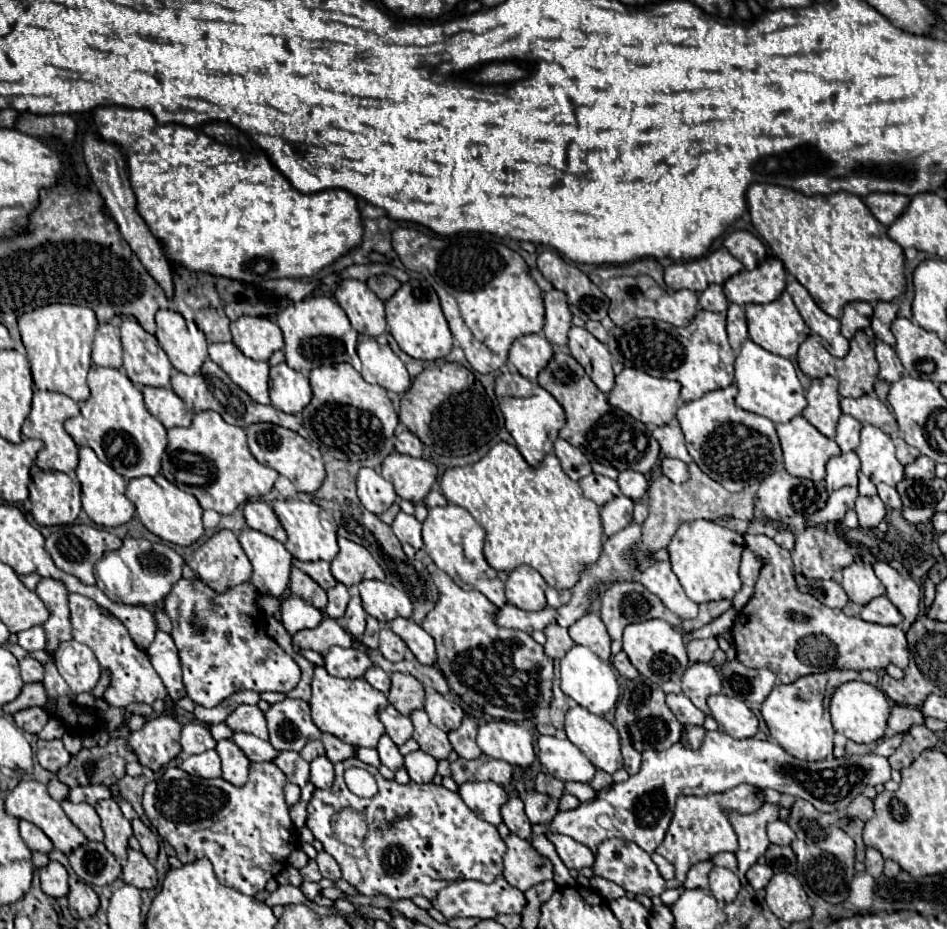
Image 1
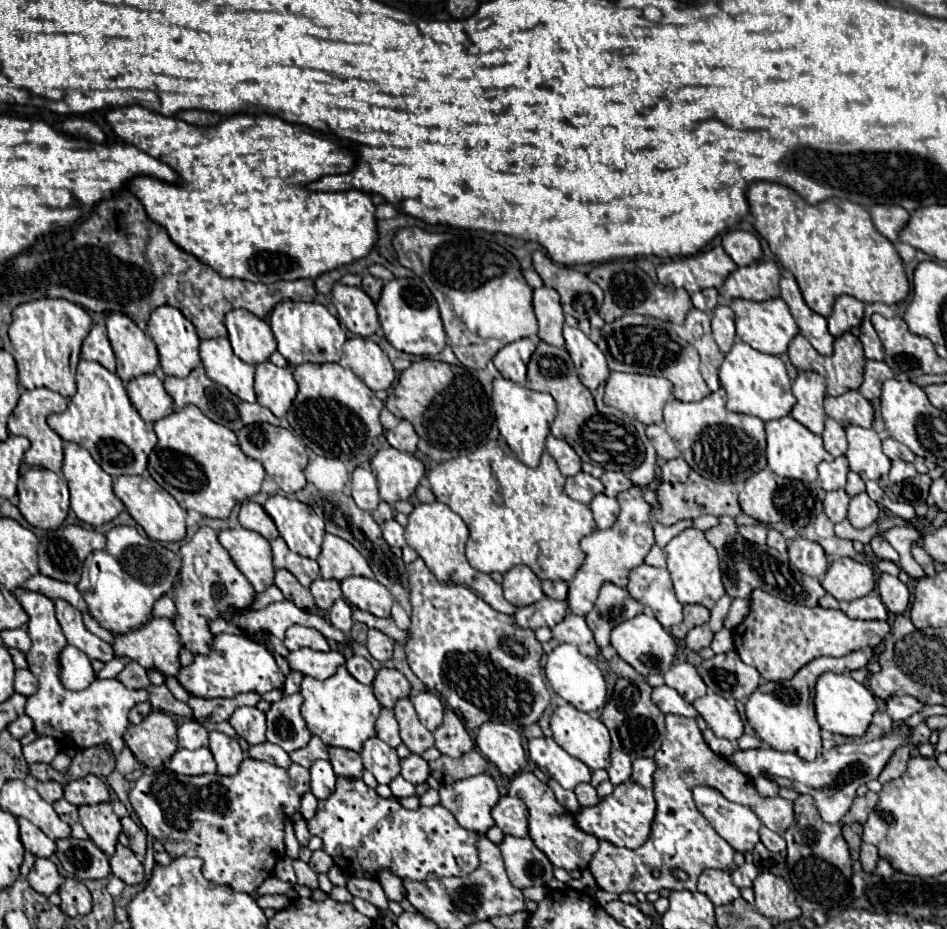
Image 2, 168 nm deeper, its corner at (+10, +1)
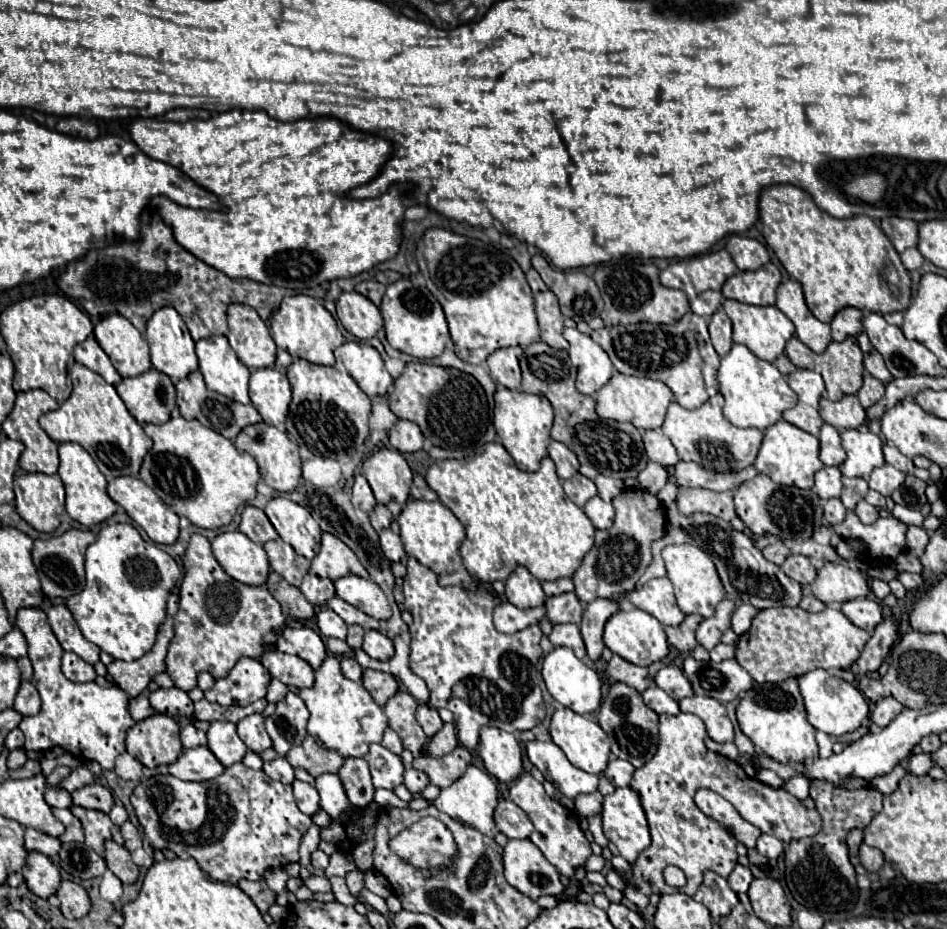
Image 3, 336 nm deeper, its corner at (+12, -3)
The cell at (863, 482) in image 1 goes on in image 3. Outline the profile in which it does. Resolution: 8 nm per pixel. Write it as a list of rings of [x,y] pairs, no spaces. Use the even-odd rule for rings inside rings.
[[[843,476],[843,494],[841,494],[841,502],[847,510],[853,510],[857,506],[859,500],[865,498],[867,494],[867,482],[863,478],[847,478]]]

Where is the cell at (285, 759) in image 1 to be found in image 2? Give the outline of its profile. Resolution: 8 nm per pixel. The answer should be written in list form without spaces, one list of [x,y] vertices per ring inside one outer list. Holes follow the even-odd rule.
[[[291,764],[291,766],[287,768],[287,774],[289,774],[289,778],[293,780],[293,790],[295,790],[299,796],[309,790],[309,772],[307,772],[303,766]]]

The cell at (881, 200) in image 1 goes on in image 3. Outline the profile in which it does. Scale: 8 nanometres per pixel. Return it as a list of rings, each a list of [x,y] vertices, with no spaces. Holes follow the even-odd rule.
[[[891,216],[887,220],[881,220],[881,228],[883,228],[883,232],[887,234],[887,238],[891,240],[891,244],[895,246],[895,250],[899,254],[907,248],[915,248],[917,242],[919,242],[915,220],[905,220],[905,218]]]

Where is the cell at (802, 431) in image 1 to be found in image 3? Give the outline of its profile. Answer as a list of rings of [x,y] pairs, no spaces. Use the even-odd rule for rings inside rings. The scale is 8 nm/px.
[[[779,420],[777,424],[765,430],[765,438],[755,460],[755,468],[761,474],[775,480],[777,484],[795,486],[801,490],[813,488],[813,474],[823,468],[823,462],[819,460],[819,440],[801,428],[785,420]]]

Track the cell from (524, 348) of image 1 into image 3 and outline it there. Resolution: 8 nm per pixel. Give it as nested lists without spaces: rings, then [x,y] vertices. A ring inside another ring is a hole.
[[[499,348],[489,358],[489,372],[495,384],[501,384],[509,390],[517,390],[521,386],[521,370],[519,370],[519,356],[523,350],[515,348]]]

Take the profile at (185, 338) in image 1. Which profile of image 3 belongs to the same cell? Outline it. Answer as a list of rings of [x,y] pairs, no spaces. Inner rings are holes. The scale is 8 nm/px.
[[[159,308],[147,322],[147,332],[145,338],[149,342],[149,350],[151,350],[151,362],[153,366],[167,374],[173,382],[187,378],[191,372],[197,370],[197,356],[195,356],[195,342],[185,326],[185,322],[181,320],[181,316],[177,314],[175,308]]]

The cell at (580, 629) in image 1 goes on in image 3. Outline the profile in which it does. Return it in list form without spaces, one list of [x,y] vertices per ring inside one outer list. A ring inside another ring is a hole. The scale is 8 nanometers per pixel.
[[[555,624],[553,632],[549,634],[549,640],[551,640],[553,646],[571,648],[575,652],[575,656],[581,658],[581,660],[587,656],[585,644],[583,644],[583,638],[581,638],[577,624]]]

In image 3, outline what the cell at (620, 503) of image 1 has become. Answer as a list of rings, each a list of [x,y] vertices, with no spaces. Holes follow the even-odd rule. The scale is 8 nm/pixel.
[[[599,496],[591,498],[591,500],[583,506],[583,510],[585,510],[585,514],[589,516],[589,520],[593,522],[593,526],[595,526],[597,530],[607,530],[607,528],[613,526],[613,516],[615,516],[613,506],[607,504],[607,502],[603,502]]]

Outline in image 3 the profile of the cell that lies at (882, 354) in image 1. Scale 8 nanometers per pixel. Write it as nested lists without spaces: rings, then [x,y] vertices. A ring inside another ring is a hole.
[[[865,374],[863,386],[857,392],[857,398],[859,398],[859,402],[861,402],[863,408],[869,408],[869,406],[877,404],[883,398],[883,392],[885,392],[885,384],[879,382],[879,380],[875,380],[873,376],[867,376]]]

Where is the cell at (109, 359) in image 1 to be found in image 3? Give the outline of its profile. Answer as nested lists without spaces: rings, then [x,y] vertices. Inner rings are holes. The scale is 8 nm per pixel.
[[[89,336],[85,342],[81,342],[81,344],[75,346],[73,358],[75,358],[79,364],[87,366],[89,370],[101,374],[109,384],[115,384],[115,382],[121,380],[119,372],[113,368],[109,356],[107,356],[107,354],[103,352],[103,348],[97,344],[95,336]]]

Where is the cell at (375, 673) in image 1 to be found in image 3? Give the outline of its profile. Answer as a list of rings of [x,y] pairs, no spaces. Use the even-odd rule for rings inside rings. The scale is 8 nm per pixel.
[[[353,656],[341,658],[341,672],[343,672],[343,676],[347,676],[349,680],[355,680],[355,682],[359,682],[363,676],[363,668],[357,664],[357,660]]]

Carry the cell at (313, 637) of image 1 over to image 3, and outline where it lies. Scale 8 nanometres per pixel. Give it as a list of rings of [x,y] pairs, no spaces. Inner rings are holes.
[[[285,626],[283,634],[277,640],[277,650],[303,658],[315,670],[321,666],[323,656],[327,656],[321,636],[307,626],[303,626],[303,628]]]

